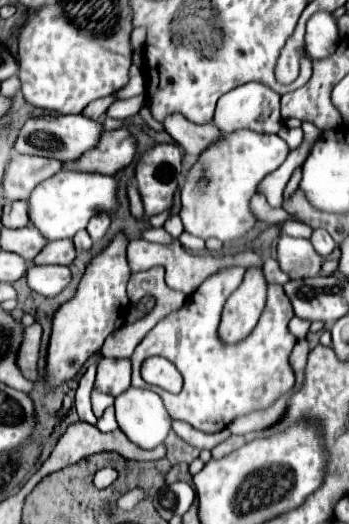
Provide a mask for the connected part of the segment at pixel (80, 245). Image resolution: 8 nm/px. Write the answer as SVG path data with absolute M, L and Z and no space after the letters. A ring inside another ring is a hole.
M85 230L75 234L75 238L73 238L73 244L75 244L75 250L77 250L77 252L91 250L91 246L93 246L93 242L91 242L91 238L89 238L89 234L87 234Z

